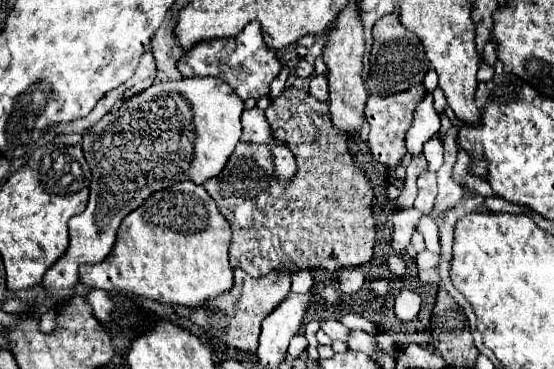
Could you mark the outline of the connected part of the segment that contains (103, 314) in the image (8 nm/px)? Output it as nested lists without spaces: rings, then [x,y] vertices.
[[[91,292],[87,300],[93,306],[93,312],[95,312],[97,320],[101,324],[109,324],[111,312],[113,312],[113,302],[111,302],[109,294],[107,292]]]

